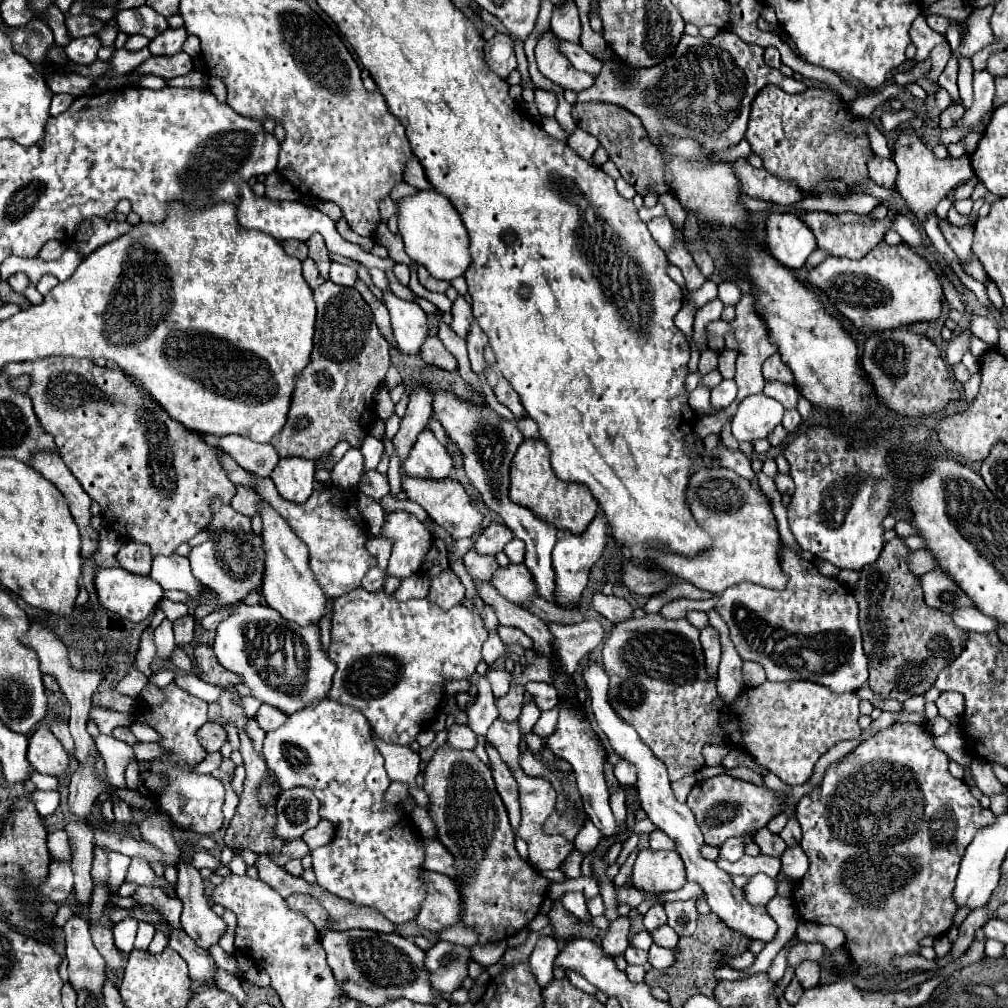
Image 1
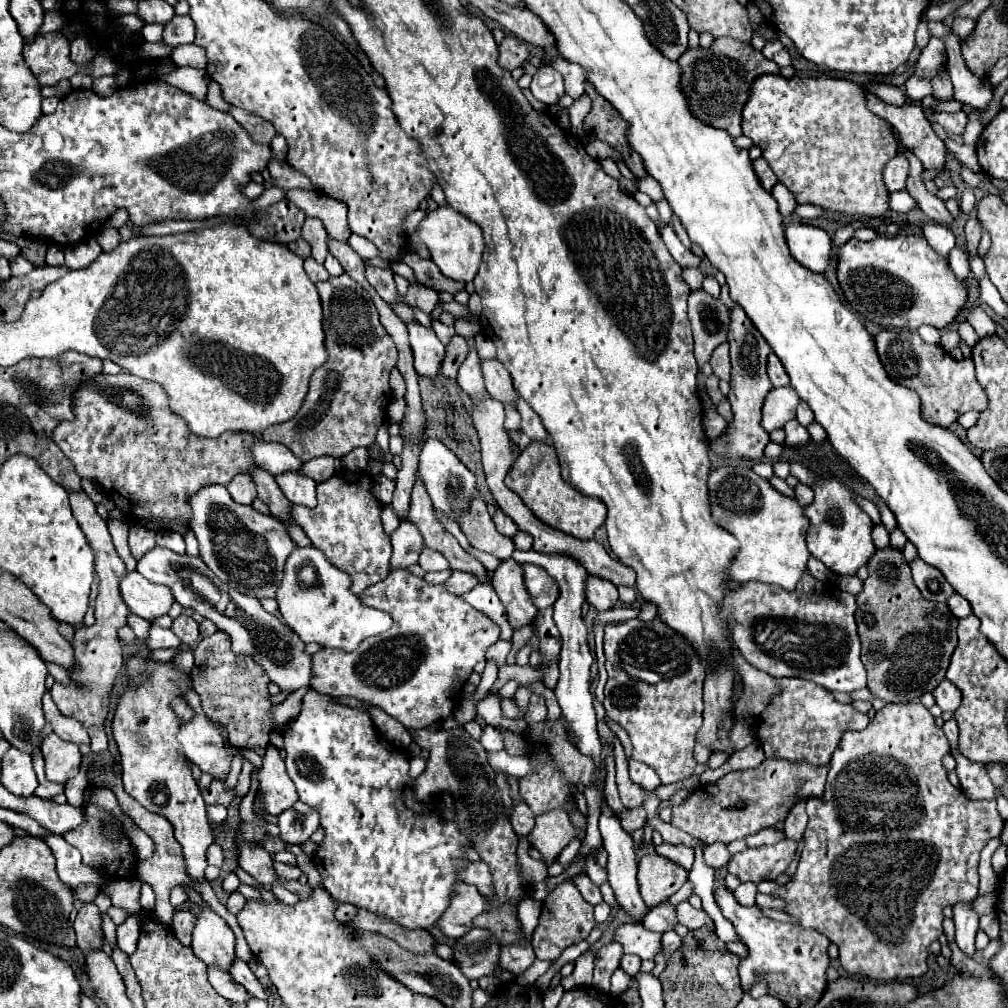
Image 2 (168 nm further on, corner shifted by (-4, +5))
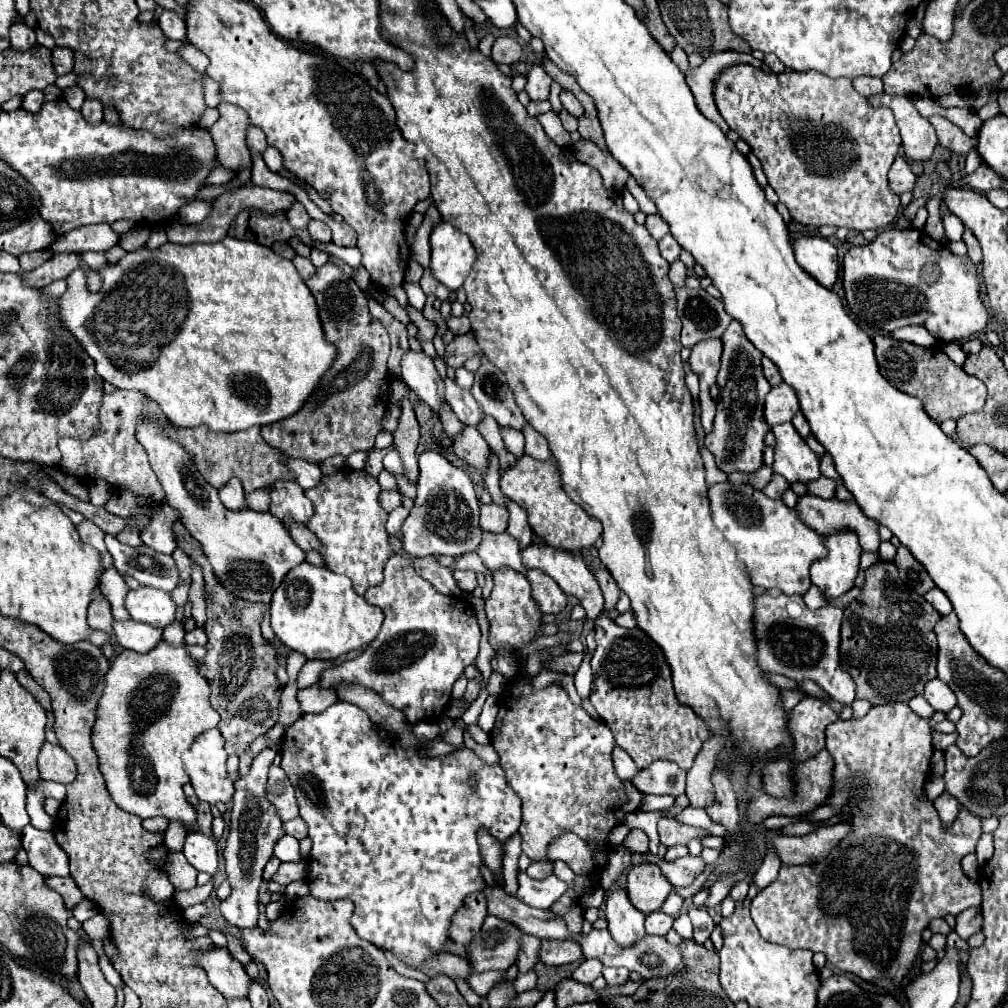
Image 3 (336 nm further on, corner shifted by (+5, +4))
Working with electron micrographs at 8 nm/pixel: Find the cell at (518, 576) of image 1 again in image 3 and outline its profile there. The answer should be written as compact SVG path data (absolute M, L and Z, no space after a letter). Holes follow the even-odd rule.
M528 569L526 579L532 587L532 599L538 603L542 613L560 613L566 607L566 593L552 577L538 569Z

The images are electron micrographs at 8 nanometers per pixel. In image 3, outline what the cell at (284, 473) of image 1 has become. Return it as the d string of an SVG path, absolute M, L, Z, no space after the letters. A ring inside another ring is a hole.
M284 479L276 481L270 497L272 497L270 513L280 521L292 517L294 521L306 523L312 515L312 503L304 495L304 489L296 485L296 481L284 481Z

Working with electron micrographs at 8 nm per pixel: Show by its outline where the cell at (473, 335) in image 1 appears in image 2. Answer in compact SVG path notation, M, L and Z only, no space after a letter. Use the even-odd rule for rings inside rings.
M489 360L489 362L481 362L481 368L483 368L487 392L491 394L491 398L499 400L503 404L515 406L517 390L513 388L511 376L505 370L505 366L501 362L497 362L497 360Z

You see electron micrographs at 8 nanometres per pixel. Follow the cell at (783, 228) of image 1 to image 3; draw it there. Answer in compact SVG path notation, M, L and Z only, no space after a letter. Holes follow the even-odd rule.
M802 235L794 239L794 255L808 275L812 275L820 285L828 289L832 287L838 275L838 255L836 247L830 245L828 239Z

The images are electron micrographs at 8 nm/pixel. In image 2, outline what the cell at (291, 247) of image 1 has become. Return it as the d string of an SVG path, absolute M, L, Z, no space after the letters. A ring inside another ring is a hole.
M299 238L299 240L295 240L295 242L289 242L287 248L289 248L291 252L295 252L297 256L301 256L301 258L307 258L307 256L311 254L311 248L309 248L309 244L307 244L303 238Z

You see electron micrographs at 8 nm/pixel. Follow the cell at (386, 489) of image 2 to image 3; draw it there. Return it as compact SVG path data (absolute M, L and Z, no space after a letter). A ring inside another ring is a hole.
M382 491L380 493L380 505L382 505L382 509L392 511L400 503L402 503L402 495L398 491Z

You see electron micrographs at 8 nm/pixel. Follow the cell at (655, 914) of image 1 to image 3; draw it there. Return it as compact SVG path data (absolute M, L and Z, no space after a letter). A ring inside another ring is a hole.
M654 911L646 915L646 933L648 935L666 935L672 929L674 917L662 913L662 911Z

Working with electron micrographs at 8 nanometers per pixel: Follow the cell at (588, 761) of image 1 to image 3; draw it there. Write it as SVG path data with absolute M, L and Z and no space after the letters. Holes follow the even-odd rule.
M616 889L606 899L606 919L608 931L612 933L614 941L622 947L634 945L640 937L646 935L644 931L644 913L640 913L628 899L626 889Z

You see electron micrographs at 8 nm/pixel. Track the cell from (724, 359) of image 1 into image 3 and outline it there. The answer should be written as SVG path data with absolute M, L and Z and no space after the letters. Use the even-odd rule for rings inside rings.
M706 339L692 347L690 367L700 377L700 409L702 409L702 427L708 433L712 429L716 403L710 397L710 387L716 383L716 375L720 369L720 355L722 355L722 341L720 339Z

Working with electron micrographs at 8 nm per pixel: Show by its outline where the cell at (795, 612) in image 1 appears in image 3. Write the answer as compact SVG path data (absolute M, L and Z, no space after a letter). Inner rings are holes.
M768 589L754 597L754 637L758 647L758 667L764 673L778 673L794 681L814 681L834 701L850 705L854 695L854 681L840 665L840 625L842 609L824 605L816 611L808 609L802 595L784 595Z

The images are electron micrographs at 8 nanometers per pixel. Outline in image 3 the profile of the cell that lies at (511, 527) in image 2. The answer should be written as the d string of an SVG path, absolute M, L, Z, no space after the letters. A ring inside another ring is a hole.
M496 503L480 505L480 527L490 533L504 533L508 527L508 509Z

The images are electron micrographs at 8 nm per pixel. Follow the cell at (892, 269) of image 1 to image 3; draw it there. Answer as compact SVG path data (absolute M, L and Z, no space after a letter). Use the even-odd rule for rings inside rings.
M896 229L886 230L878 235L876 241L868 243L868 245L856 245L856 247L852 247L852 249L844 255L842 265L844 265L844 281L842 281L842 285L844 285L844 291L846 291L848 307L850 307L850 311L852 311L860 321L868 323L870 327L880 327L882 331L892 333L892 331L896 331L896 329L900 329L900 327L906 327L906 325L922 325L922 327L926 327L938 341L948 343L948 341L960 341L960 339L968 337L968 335L972 335L972 333L978 333L978 331L982 331L982 329L986 327L986 323L988 323L988 307L982 303L980 293L978 293L976 265L974 265L968 257L956 257L956 255L952 255L946 245L934 241L932 237L928 237L928 235L926 235L924 231L920 231L920 229L904 229L904 231Z

